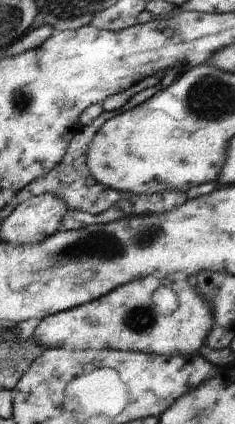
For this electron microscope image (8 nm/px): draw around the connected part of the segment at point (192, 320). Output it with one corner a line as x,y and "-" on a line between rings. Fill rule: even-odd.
170,275
166,279
143,277
132,283
116,287
100,299
78,307
60,311
40,320
34,330
34,339
44,348
62,348
68,351
124,350
150,355
190,355
205,345
204,339
212,329
211,307
196,291
194,281
183,275
-
160,285
168,285
177,295
178,308
170,315
150,314
149,302

